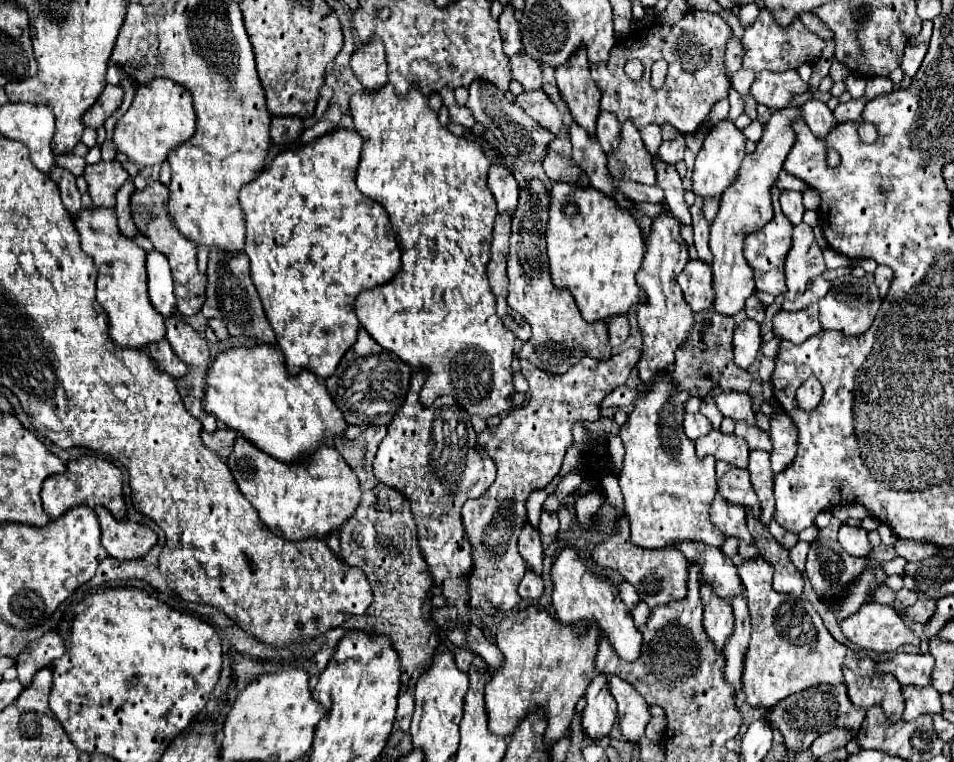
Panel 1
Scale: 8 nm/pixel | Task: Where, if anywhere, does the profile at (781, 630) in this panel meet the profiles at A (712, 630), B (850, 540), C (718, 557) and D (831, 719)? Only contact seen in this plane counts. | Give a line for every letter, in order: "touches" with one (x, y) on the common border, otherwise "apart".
A: apart
B: apart
C: touches (741, 581)
D: touches (806, 689)

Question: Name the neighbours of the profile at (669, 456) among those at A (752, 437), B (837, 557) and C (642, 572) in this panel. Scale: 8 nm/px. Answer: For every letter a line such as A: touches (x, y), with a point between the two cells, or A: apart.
A: apart
B: apart
C: touches (640, 545)

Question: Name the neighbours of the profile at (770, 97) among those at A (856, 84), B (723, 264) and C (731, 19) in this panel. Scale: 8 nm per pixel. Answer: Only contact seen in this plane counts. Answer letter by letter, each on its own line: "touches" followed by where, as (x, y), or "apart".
A: apart
B: touches (791, 100)
C: apart

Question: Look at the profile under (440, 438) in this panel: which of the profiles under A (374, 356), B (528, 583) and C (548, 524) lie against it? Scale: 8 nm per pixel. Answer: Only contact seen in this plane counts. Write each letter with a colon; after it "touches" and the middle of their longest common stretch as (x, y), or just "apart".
A: touches (404, 399)
B: apart
C: apart

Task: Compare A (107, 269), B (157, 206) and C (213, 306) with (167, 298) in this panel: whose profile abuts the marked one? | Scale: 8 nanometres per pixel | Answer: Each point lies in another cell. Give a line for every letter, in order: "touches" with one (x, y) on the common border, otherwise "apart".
A: touches (147, 289)
B: touches (171, 276)
C: apart

